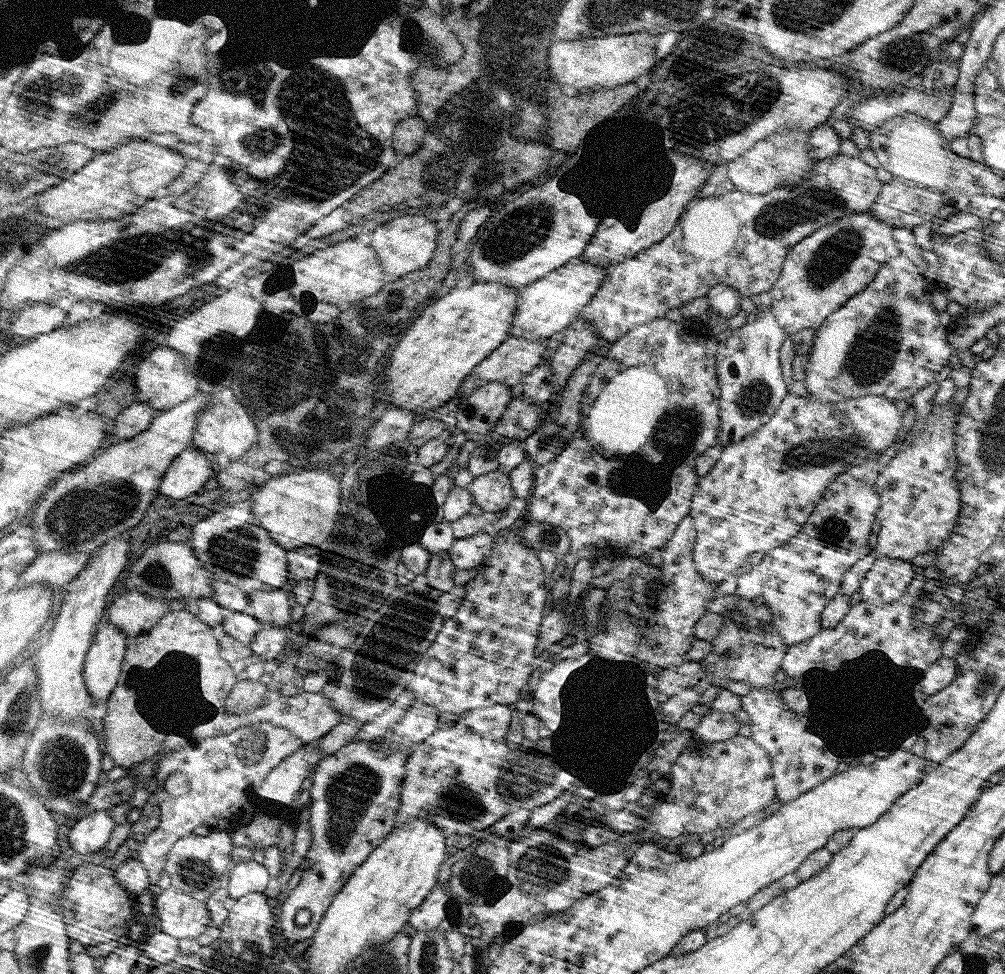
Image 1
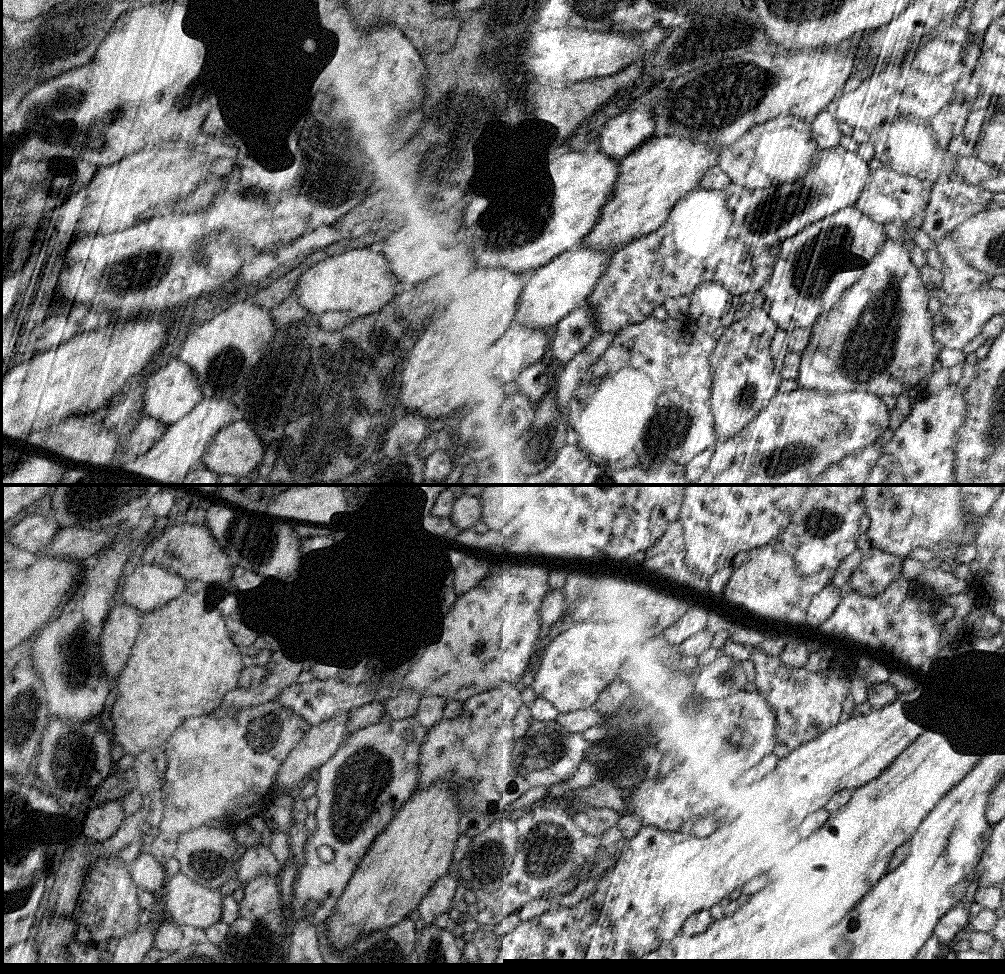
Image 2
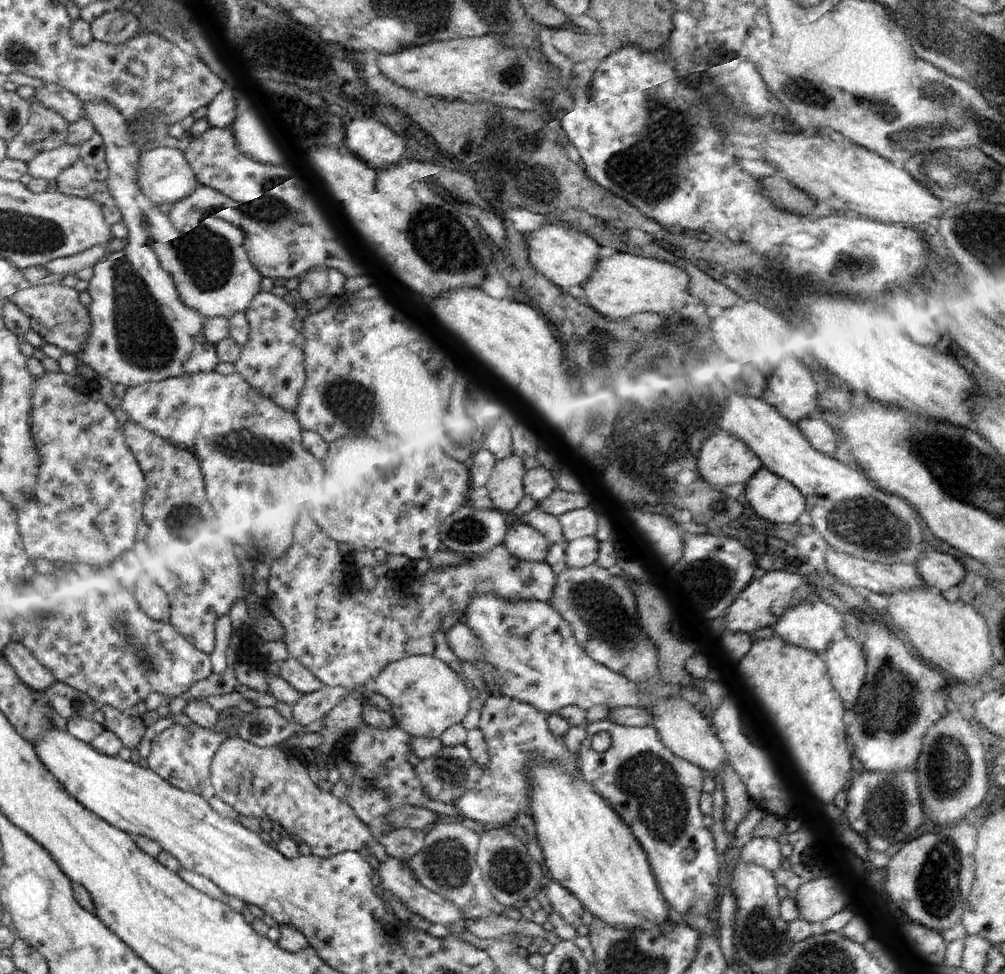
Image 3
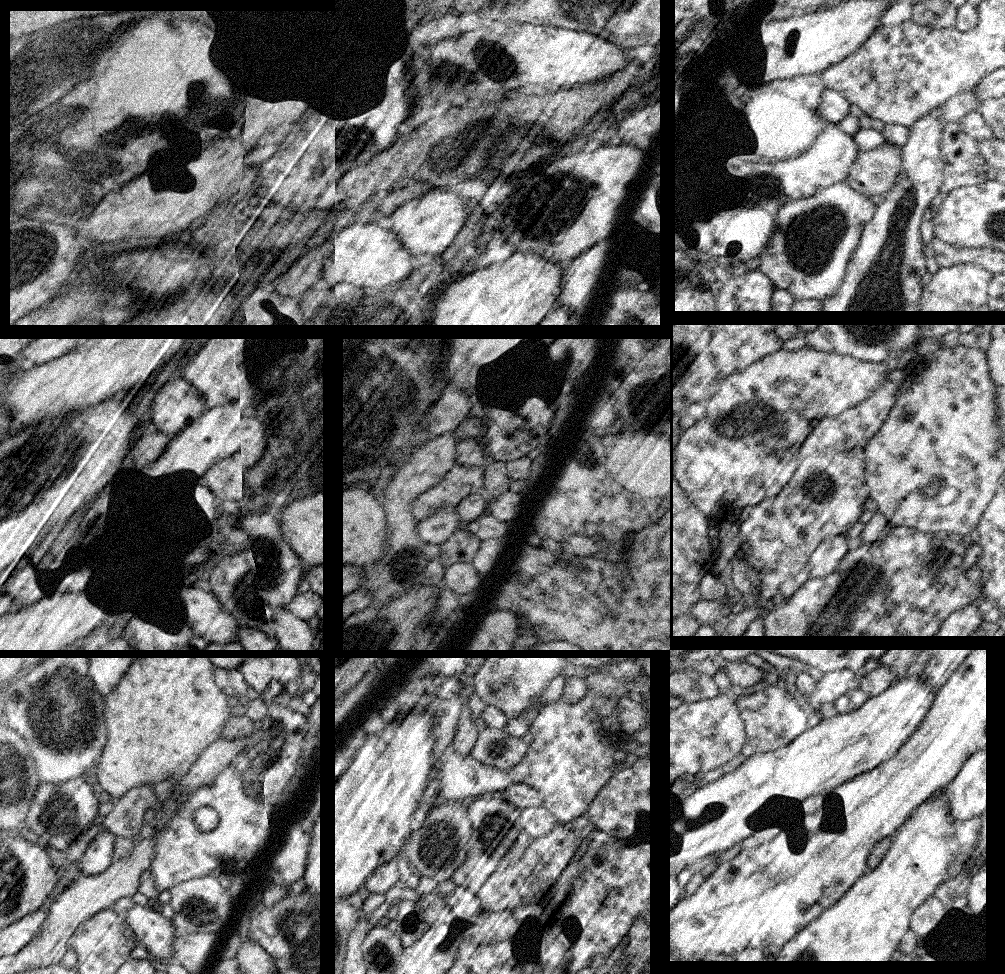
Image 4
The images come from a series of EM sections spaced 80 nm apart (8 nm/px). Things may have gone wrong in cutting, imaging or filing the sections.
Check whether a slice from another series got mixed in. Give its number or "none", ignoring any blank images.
none

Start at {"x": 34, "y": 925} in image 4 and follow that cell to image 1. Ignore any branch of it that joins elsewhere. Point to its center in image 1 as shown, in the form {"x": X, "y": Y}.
{"x": 10, "y": 913}

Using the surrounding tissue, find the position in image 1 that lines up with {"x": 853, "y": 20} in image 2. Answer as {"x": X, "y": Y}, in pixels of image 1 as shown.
{"x": 858, "y": 30}

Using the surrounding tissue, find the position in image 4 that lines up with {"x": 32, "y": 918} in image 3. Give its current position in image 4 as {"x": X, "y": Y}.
{"x": 926, "y": 879}

